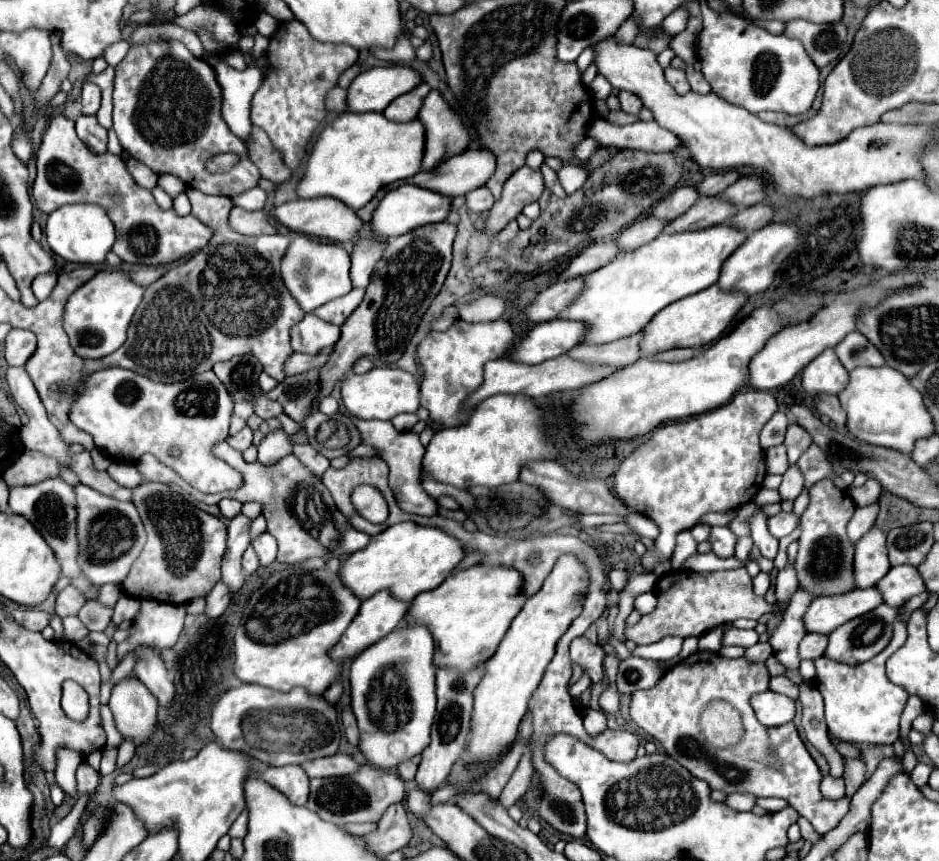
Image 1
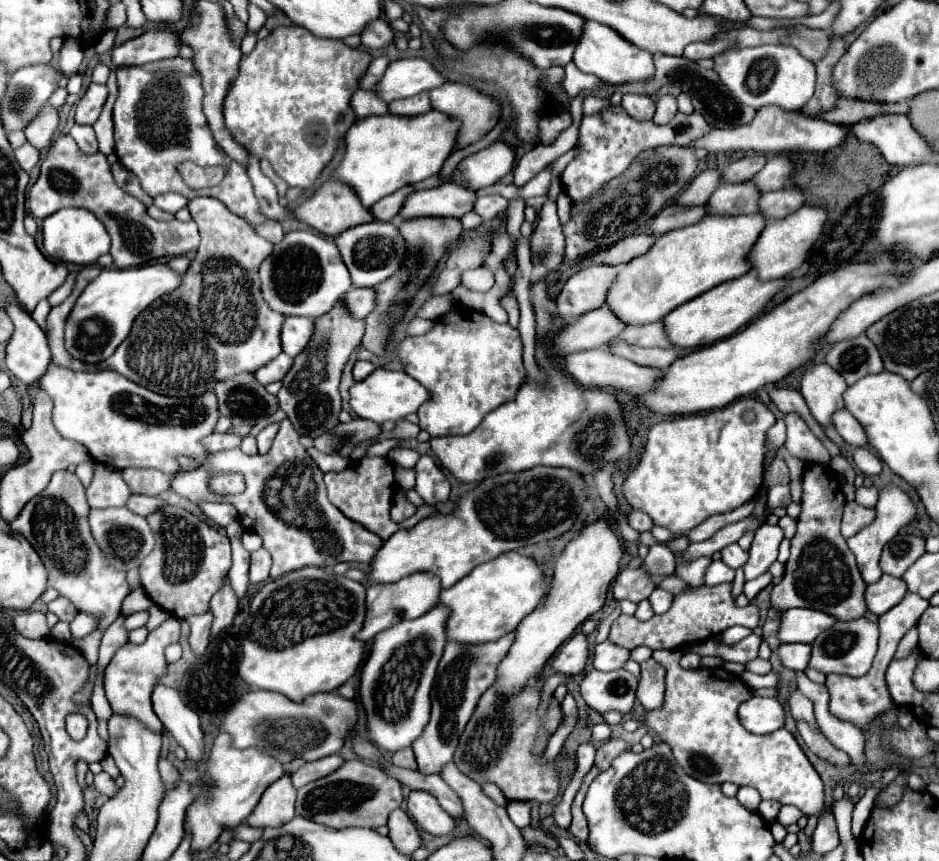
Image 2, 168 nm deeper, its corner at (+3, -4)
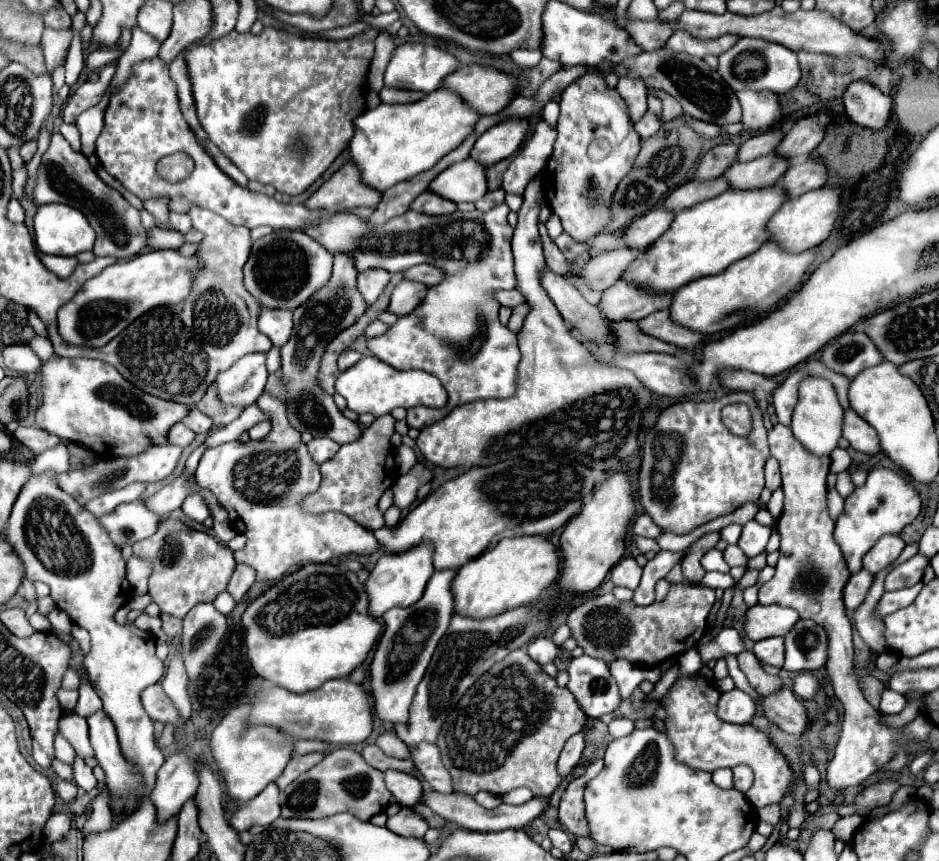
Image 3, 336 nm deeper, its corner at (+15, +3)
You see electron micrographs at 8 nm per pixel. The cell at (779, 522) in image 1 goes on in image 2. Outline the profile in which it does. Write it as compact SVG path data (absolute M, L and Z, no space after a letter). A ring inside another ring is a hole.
M764 523L762 527L756 529L752 547L748 551L750 557L748 557L748 563L744 565L746 579L756 579L758 575L768 571L768 567L778 557L778 545L782 539L784 539L784 533L778 525Z

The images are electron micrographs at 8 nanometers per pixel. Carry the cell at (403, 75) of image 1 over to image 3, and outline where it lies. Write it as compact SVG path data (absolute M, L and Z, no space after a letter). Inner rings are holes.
M406 42L396 48L392 60L386 66L384 72L384 84L392 88L404 88L404 90L422 90L422 92L432 92L438 90L448 74L452 74L460 66L458 58L450 54L446 48L432 46L432 44L422 44L422 42Z

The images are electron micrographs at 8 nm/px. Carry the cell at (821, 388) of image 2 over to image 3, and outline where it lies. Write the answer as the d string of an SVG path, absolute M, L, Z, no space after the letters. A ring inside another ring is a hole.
M808 376L800 384L800 400L794 408L792 414L792 432L804 448L816 456L830 456L832 450L838 446L838 440L842 438L842 420L844 420L844 410L838 402L838 396L832 388L832 384L824 378L814 378Z

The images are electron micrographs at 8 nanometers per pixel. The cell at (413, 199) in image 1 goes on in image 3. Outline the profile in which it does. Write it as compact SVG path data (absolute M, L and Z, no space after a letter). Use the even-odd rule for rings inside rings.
M462 160L446 168L438 178L432 180L432 192L452 200L452 202L476 202L488 192L486 166L478 160Z

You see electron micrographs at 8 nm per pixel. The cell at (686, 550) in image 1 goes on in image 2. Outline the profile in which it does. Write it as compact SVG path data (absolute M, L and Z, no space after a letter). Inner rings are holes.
M678 551L678 553L674 553L674 555L676 555L676 559L678 559L676 577L680 577L682 581L686 581L686 583L692 585L692 587L702 585L704 571L706 571L706 567L712 563L712 559L710 559L710 557L700 557L700 559L692 559L692 561L682 561L684 551Z

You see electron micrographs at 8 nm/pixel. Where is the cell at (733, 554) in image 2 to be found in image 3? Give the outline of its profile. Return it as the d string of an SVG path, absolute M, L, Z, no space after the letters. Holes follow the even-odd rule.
M728 546L724 550L724 560L730 564L730 566L744 566L748 564L748 558L744 556L744 552L738 548L738 546Z

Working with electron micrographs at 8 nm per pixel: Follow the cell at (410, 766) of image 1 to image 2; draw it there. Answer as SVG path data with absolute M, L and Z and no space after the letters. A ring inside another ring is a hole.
M402 749L396 755L392 755L392 763L396 767L404 767L404 769L416 769L416 759L414 759L414 751L412 749Z

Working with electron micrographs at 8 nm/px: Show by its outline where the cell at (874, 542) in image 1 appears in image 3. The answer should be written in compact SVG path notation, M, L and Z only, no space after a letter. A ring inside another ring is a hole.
M872 468L866 484L856 488L846 498L844 510L838 516L836 528L834 528L834 540L842 548L848 570L852 574L862 570L864 554L884 534L898 534L896 530L902 530L904 526L908 526L920 514L920 510L922 510L922 500L910 480L906 480L902 474L890 468Z

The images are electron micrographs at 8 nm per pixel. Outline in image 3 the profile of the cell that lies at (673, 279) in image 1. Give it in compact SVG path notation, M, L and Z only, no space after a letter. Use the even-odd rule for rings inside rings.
M780 184L756 190L726 190L712 200L704 200L688 210L680 210L672 226L630 264L624 280L654 292L676 292L684 284L702 276L720 274L730 264L754 254L768 242L766 224L788 200Z

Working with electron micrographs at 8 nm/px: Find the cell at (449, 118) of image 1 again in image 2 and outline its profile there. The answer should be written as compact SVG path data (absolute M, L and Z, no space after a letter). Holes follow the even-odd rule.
M444 83L442 87L436 87L430 91L430 99L432 99L432 109L436 109L444 115L452 115L454 119L460 119L456 147L468 147L468 143L480 141L480 137L484 137L488 131L492 131L494 125L498 123L500 105L494 99L482 95L480 91L476 91L474 87L470 87L466 83Z

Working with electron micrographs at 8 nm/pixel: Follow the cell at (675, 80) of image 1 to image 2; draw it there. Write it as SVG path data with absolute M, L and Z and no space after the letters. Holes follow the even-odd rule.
M664 95L664 97L660 97L660 101L656 103L654 121L656 121L656 123L668 123L668 121L674 117L676 111L678 111L676 97L674 97L674 95Z

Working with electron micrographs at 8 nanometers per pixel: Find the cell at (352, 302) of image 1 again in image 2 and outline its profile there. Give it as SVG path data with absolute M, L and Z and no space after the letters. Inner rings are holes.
M350 289L344 295L344 307L356 319L364 319L374 309L374 289Z

